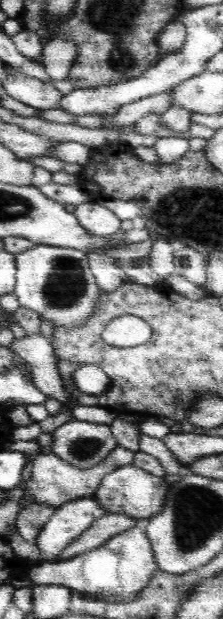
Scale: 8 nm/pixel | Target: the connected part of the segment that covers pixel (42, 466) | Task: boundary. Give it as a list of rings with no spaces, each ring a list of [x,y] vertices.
[[[116,446],[108,456],[102,458],[102,461],[99,461],[93,468],[80,469],[72,466],[71,463],[66,462],[64,458],[54,453],[38,454],[29,458],[29,461],[32,461],[31,478],[22,481],[20,485],[25,490],[24,496],[32,497],[33,503],[46,504],[57,508],[63,503],[78,499],[79,497],[94,496],[104,476],[123,465],[132,464],[134,456],[135,452],[122,446]]]

